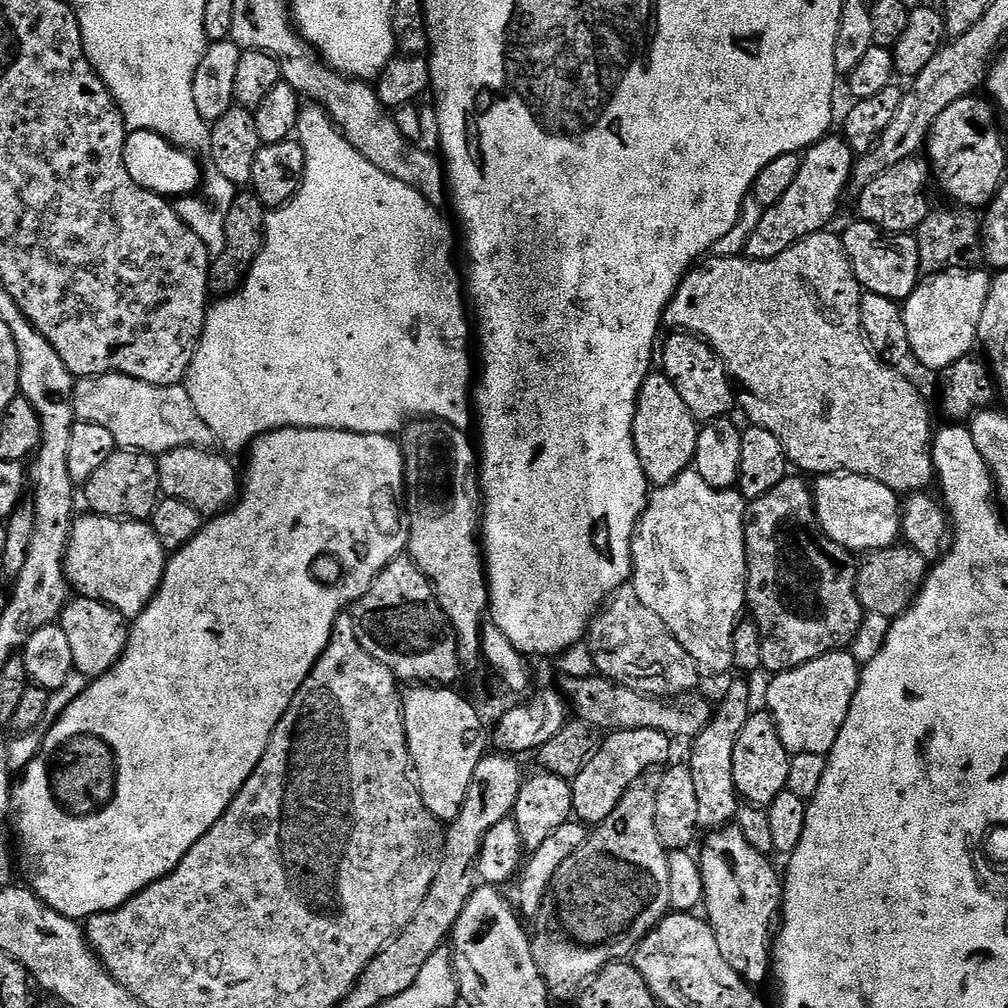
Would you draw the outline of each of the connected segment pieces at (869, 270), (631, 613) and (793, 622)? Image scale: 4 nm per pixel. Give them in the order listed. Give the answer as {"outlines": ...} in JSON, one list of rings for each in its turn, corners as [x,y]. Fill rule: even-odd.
{"outlines":[[[[857,219],[855,223],[842,232],[842,239],[844,253],[852,263],[856,281],[860,283],[861,289],[882,294],[897,302],[907,300],[922,280],[915,235],[886,232],[876,224],[869,224],[867,220]]],[[[631,586],[620,588],[603,605],[602,610],[596,613],[596,617],[588,626],[587,644],[589,650],[596,655],[595,671],[605,680],[613,680],[615,684],[621,684],[635,692],[642,692],[645,696],[657,698],[680,698],[695,689],[692,687],[695,686],[696,675],[698,675],[696,665],[693,664],[681,644],[670,634],[666,622],[662,622],[662,618],[658,618],[654,610],[650,610],[639,600],[636,591]]],[[[792,474],[774,490],[762,494],[758,499],[747,505],[744,514],[744,541],[748,551],[748,599],[747,611],[752,611],[751,619],[760,629],[760,663],[763,671],[768,674],[788,672],[799,664],[810,662],[814,658],[824,656],[828,652],[835,652],[851,645],[860,623],[865,618],[865,611],[856,596],[855,567],[848,565],[850,553],[841,544],[835,544],[827,539],[824,548],[792,548],[792,552],[780,552],[776,556],[776,548],[784,548],[780,544],[780,528],[792,536],[792,528],[800,528],[800,524],[807,524],[812,528],[814,524],[814,505],[812,502],[812,488],[799,475]],[[776,560],[784,564],[784,560],[808,560],[808,568],[776,568]]]]}

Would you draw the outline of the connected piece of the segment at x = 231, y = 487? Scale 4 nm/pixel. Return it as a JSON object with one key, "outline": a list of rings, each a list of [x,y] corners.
{"outline":[[[175,448],[169,452],[159,453],[156,465],[161,493],[169,500],[186,502],[186,506],[194,506],[194,510],[198,510],[205,518],[227,512],[238,499],[238,468],[235,468],[227,459],[231,460],[227,455],[207,448]]]}

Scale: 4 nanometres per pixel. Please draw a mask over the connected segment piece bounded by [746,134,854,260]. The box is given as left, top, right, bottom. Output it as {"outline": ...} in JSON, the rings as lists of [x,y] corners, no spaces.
{"outline":[[[829,134],[807,149],[800,161],[798,178],[794,178],[790,190],[782,194],[775,206],[761,211],[758,226],[754,226],[754,234],[748,239],[747,259],[772,260],[807,236],[825,231],[840,208],[844,191],[852,184],[853,167],[854,153],[843,135]]]}

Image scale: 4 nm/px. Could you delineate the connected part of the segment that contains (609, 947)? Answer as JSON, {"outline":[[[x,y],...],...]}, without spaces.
{"outline":[[[645,774],[639,776],[626,790],[622,802],[618,802],[618,806],[614,806],[614,814],[610,814],[610,818],[606,818],[600,824],[595,825],[594,831],[589,835],[587,842],[578,850],[574,850],[570,854],[570,858],[566,858],[566,862],[562,862],[562,866],[558,866],[558,874],[554,874],[550,887],[550,900],[551,903],[552,901],[556,903],[556,916],[560,919],[560,924],[564,927],[565,934],[576,944],[539,944],[539,942],[536,942],[532,945],[532,957],[538,968],[538,974],[544,979],[548,987],[549,997],[553,1001],[568,1000],[572,995],[573,999],[587,985],[588,981],[598,975],[606,965],[627,961],[635,953],[636,947],[646,938],[646,934],[652,931],[665,916],[669,915],[668,857],[666,850],[660,845],[656,830],[656,819],[654,818],[654,802],[656,801],[657,790],[658,779],[655,775]]]}

